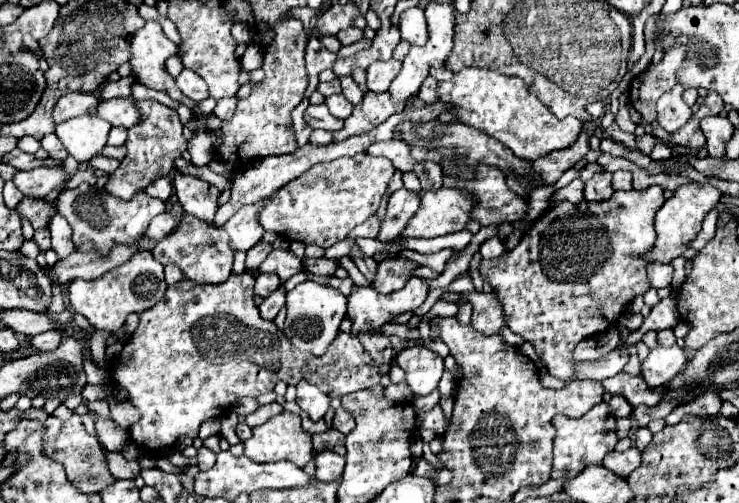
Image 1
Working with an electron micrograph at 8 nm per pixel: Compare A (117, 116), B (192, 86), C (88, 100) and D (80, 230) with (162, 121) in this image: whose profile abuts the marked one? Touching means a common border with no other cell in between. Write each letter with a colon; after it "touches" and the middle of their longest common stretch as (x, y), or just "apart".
A: touches (139, 118)
B: apart
C: apart
D: touches (120, 197)

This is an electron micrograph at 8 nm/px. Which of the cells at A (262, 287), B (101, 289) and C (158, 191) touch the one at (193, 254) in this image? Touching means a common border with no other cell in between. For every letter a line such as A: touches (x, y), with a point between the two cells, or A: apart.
A: apart
B: touches (156, 259)
C: apart

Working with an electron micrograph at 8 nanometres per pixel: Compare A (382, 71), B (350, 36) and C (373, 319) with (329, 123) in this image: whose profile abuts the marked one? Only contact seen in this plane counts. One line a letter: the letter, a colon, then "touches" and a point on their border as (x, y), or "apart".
A: apart
B: apart
C: apart

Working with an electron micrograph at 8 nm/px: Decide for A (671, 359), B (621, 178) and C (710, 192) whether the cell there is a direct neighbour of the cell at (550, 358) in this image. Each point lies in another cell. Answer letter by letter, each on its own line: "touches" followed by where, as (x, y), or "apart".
A: apart
B: touches (623, 190)
C: touches (656, 233)

